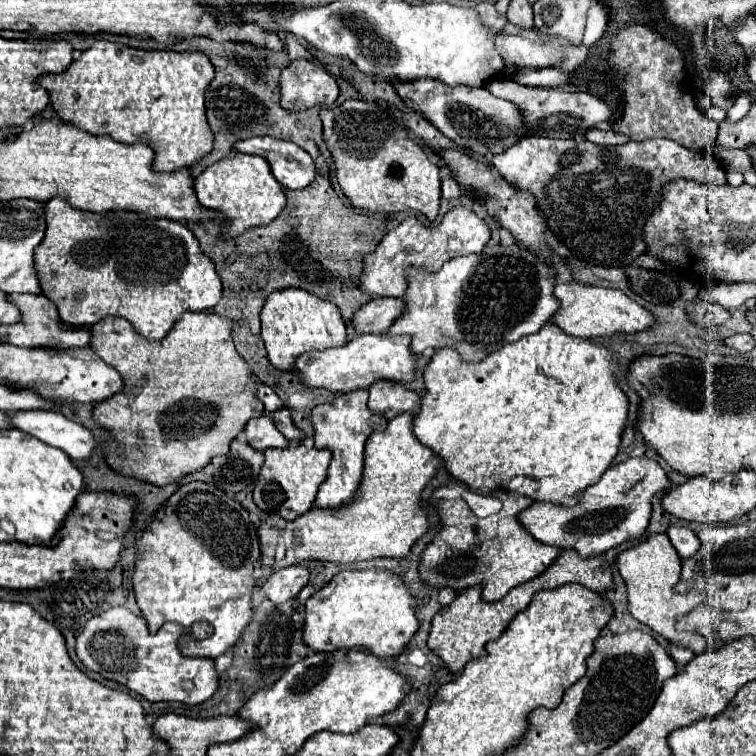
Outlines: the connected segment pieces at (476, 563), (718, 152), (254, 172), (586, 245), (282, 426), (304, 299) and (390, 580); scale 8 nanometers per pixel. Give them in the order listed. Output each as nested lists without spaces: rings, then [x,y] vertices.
[[[452,480],[440,486],[432,496],[432,502],[438,504],[442,530],[422,552],[422,578],[434,588],[450,586],[462,590],[474,584],[484,584],[482,598],[494,602],[512,588],[540,576],[560,556],[560,548],[534,540],[534,536],[520,524],[518,514],[532,504],[530,498],[496,488],[492,494],[502,500],[502,510],[480,520],[464,502],[464,488],[466,484]]]
[[[714,148],[714,156],[722,162],[724,168],[734,168],[734,170],[740,170],[740,172],[750,168],[750,156],[746,154],[746,150]]]
[[[232,152],[230,156],[208,166],[194,184],[198,202],[226,216],[226,236],[238,236],[252,226],[272,222],[286,206],[286,194],[280,182],[272,176],[270,164],[262,156]]]
[[[528,136],[522,142],[510,146],[504,154],[492,158],[492,166],[514,188],[534,196],[538,212],[546,218],[552,234],[582,262],[592,266],[628,266],[640,254],[646,252],[644,240],[646,218],[656,210],[662,198],[662,190],[668,182],[678,178],[696,180],[702,184],[724,186],[724,168],[714,156],[702,156],[690,152],[668,138],[648,138],[642,142],[628,142],[624,146],[598,146],[588,140],[554,140],[542,136]]]
[[[282,408],[282,410],[274,412],[274,414],[272,414],[272,418],[274,418],[276,428],[278,428],[278,430],[288,438],[288,440],[300,442],[300,440],[304,438],[302,430],[298,430],[298,428],[294,426],[294,422],[292,422],[292,418],[290,418],[290,410],[288,410],[288,408]]]
[[[286,288],[272,292],[262,308],[262,340],[266,344],[268,360],[278,370],[294,370],[296,360],[304,352],[324,350],[330,346],[342,346],[348,342],[346,324],[338,308],[318,296],[302,292],[298,288]]]
[[[342,570],[306,602],[306,644],[314,652],[366,648],[382,658],[396,658],[418,626],[416,598],[402,576],[390,570]]]

